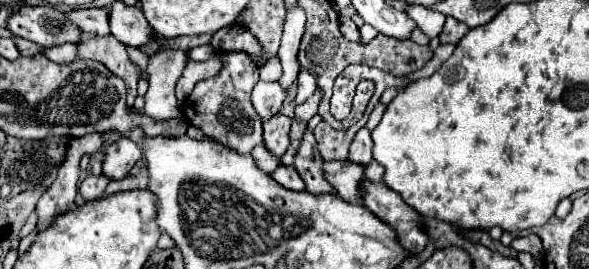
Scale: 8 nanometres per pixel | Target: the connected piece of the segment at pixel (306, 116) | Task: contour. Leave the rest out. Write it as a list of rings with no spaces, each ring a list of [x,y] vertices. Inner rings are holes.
[[[317,90],[309,100],[305,100],[301,106],[295,108],[295,120],[299,120],[299,122],[309,122],[309,120],[317,114],[319,100],[321,100],[321,92]]]

